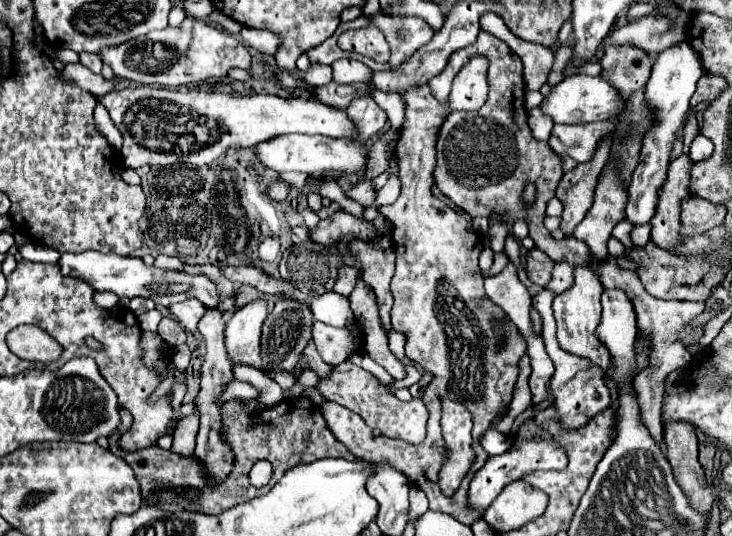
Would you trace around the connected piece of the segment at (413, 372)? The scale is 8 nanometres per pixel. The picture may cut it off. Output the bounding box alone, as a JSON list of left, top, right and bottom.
[389,365,422,393]

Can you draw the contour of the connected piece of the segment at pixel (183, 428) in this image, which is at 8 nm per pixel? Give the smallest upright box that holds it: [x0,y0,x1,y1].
[171,415,199,457]

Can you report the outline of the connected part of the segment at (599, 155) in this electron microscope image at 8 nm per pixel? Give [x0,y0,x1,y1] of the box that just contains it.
[557,139,611,237]

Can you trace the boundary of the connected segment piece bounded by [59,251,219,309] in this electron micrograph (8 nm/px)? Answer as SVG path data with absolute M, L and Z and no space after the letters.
M83 251L77 255L63 253L59 259L59 267L63 275L89 281L97 291L111 291L119 297L129 297L129 299L147 297L163 307L169 307L171 303L189 297L189 299L199 299L207 309L219 309L217 285L207 275L189 275L185 271L159 269L155 265L149 267L135 257L121 257L115 253L97 253L97 251Z

